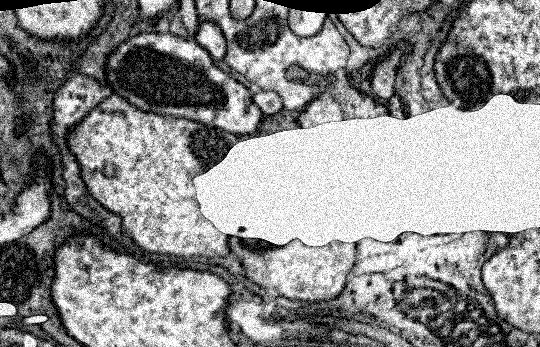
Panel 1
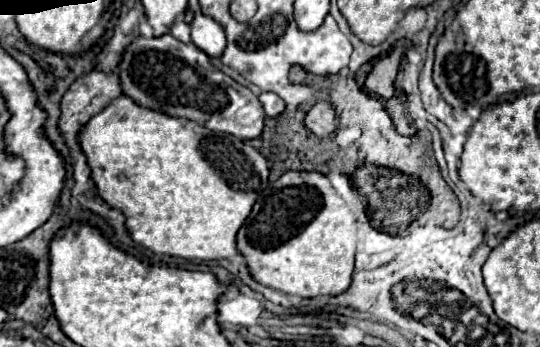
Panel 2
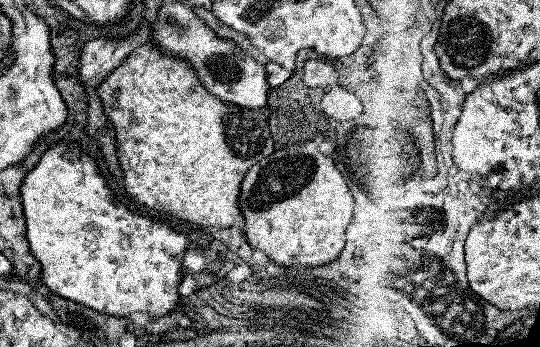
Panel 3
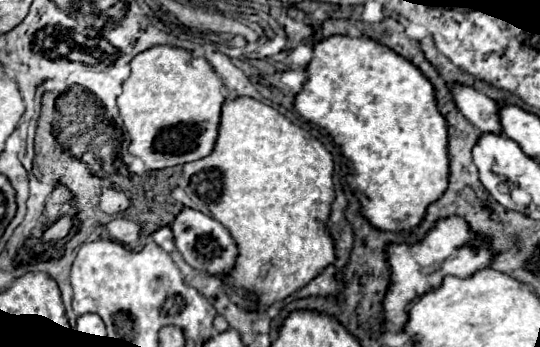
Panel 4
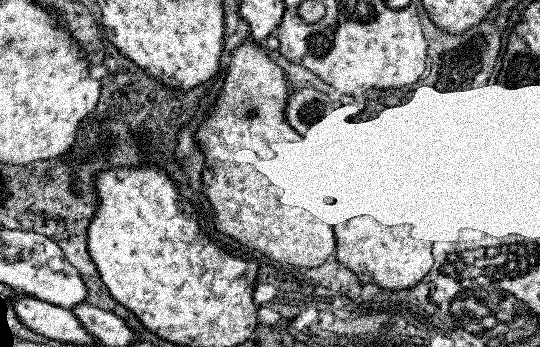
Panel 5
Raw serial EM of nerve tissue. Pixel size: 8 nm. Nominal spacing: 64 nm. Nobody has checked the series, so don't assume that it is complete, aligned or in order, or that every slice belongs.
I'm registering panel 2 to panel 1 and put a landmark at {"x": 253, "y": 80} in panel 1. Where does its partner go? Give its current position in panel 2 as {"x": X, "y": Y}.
{"x": 254, "y": 80}

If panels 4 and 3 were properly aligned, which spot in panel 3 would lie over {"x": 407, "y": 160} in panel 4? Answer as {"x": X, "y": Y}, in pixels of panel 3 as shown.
{"x": 58, "y": 203}

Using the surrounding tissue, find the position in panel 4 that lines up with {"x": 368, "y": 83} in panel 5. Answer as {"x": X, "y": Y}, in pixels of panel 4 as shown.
{"x": 139, "y": 254}

